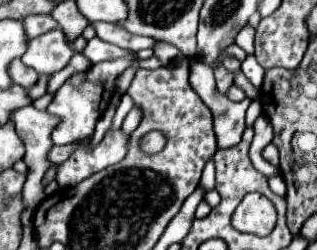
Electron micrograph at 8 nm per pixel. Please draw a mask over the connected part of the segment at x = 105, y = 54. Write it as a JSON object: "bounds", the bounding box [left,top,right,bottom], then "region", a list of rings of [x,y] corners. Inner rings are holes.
{"bounds":[82,37,138,65],"region":[[[94,37],[88,41],[86,49],[82,51],[82,55],[86,55],[92,63],[100,63],[100,61],[110,61],[110,59],[118,59],[118,57],[126,57],[126,55],[132,55],[134,57],[134,65],[138,63],[138,55],[130,49],[122,49],[118,45],[112,45],[112,43],[104,43],[102,39]]]}

